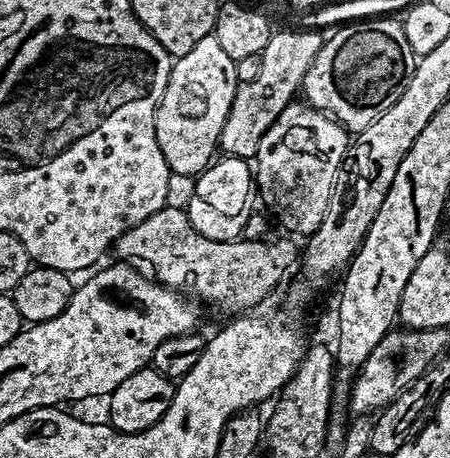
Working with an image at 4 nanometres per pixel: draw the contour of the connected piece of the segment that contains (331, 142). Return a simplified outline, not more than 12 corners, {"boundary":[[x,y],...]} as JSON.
{"boundary":[[308,103],[259,139],[255,189],[293,233],[330,216],[350,134]]}

